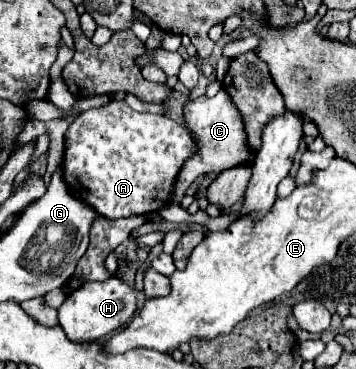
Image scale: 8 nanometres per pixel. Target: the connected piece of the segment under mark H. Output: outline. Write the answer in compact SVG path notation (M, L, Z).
M115 276L107 282L83 284L81 288L67 294L65 302L59 308L59 326L71 342L93 342L99 340L121 326L125 326L135 314L135 292Z

